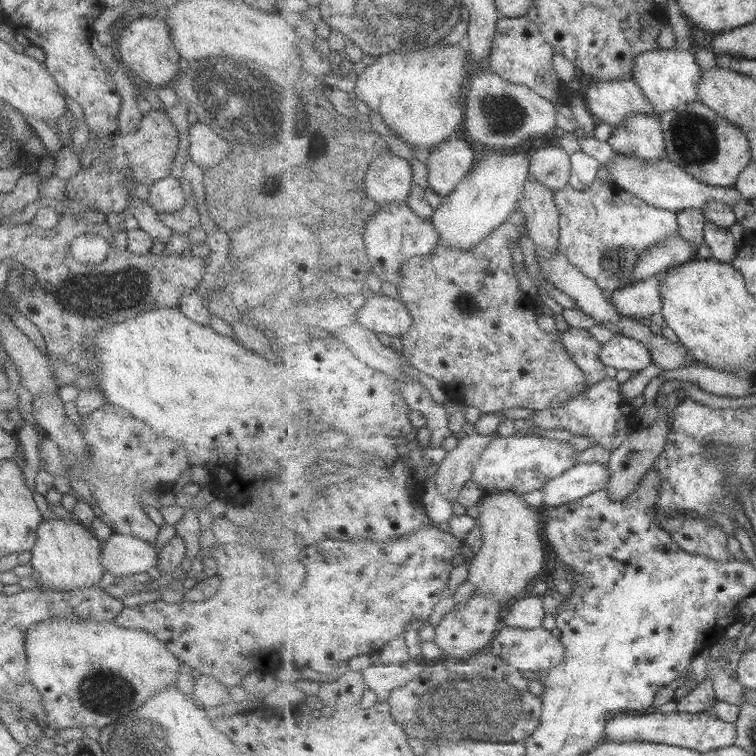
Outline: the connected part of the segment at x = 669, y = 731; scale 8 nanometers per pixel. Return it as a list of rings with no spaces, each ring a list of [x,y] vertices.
[[[674,710],[671,713],[654,712],[637,716],[620,713],[611,717],[606,727],[607,740],[679,745],[701,753],[736,745],[738,739],[736,724],[721,720],[710,710],[694,714]]]

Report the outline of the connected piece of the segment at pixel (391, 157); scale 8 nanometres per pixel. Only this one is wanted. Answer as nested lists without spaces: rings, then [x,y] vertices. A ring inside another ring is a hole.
[[[387,150],[369,165],[364,184],[368,195],[381,206],[407,203],[413,184],[413,169],[407,159]]]

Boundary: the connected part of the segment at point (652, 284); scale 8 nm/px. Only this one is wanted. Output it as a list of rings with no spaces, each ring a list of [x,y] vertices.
[[[670,269],[609,294],[615,308],[631,318],[651,318],[654,314],[661,313],[663,299],[660,295],[660,280],[664,279],[669,271]]]

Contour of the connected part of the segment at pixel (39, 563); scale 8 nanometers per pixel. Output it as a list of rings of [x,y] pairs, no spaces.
[[[51,514],[44,518],[36,531],[33,548],[30,549],[30,566],[39,573],[37,583],[59,592],[83,590],[98,587],[99,578],[106,570],[99,562],[101,542],[94,537],[93,532],[75,520],[61,520]]]

